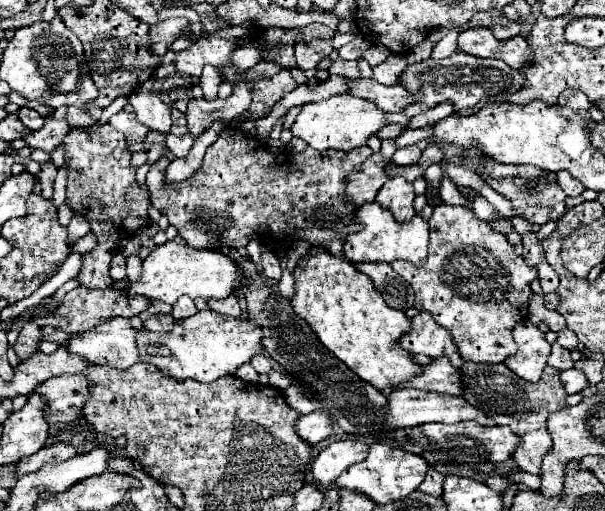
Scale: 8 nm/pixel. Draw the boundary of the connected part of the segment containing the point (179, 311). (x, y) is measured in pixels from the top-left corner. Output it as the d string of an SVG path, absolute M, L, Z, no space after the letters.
M182 296L176 304L174 304L174 310L172 310L172 316L174 316L174 320L184 320L184 318L188 318L188 316L192 316L192 314L196 314L198 310L196 310L196 306L194 306L194 302L188 298L188 296Z

